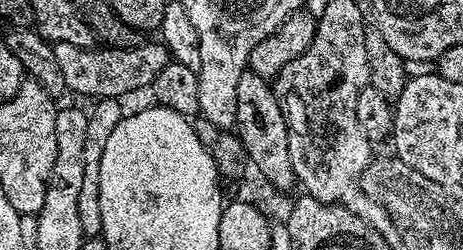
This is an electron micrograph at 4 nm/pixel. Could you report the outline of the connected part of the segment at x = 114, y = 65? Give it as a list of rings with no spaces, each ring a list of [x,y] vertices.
[[[59,43],[53,45],[53,54],[59,63],[59,71],[65,80],[65,88],[71,94],[78,93],[81,97],[100,98],[124,98],[124,93],[133,93],[136,89],[148,90],[152,86],[153,81],[159,75],[159,71],[163,71],[163,67],[167,67],[171,60],[168,49],[160,43],[143,43],[139,47],[131,47],[130,49],[110,49],[108,47],[94,47],[84,49],[83,47],[75,47],[75,43]]]

